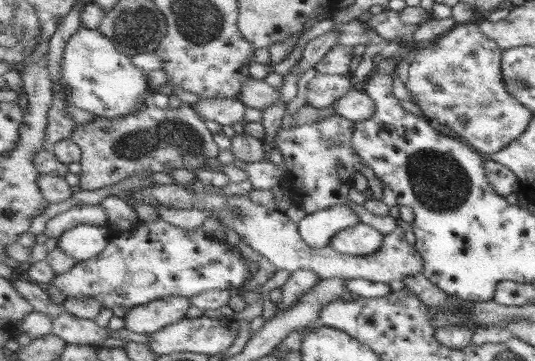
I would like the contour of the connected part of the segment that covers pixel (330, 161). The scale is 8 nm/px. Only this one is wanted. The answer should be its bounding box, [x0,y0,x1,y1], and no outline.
[275,114,398,236]

